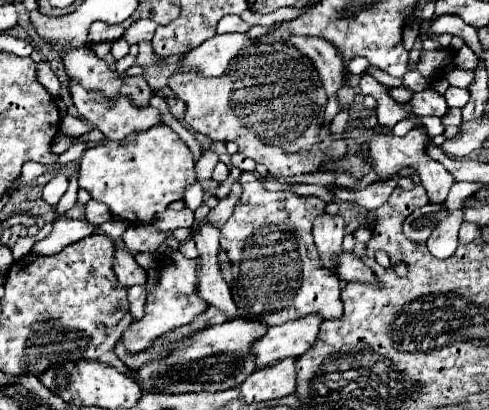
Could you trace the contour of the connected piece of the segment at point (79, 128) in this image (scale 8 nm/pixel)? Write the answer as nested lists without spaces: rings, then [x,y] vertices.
[[[64,115],[60,121],[60,129],[66,135],[86,135],[92,131],[92,127],[88,123],[82,123],[82,119],[76,119],[72,115]]]

